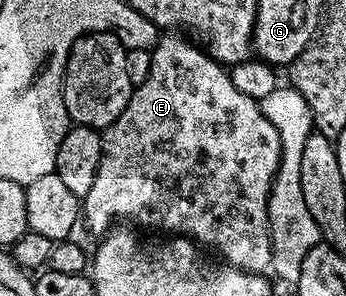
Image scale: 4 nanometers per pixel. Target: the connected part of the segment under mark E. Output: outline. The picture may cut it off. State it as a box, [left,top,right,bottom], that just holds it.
[82,33,282,272]

